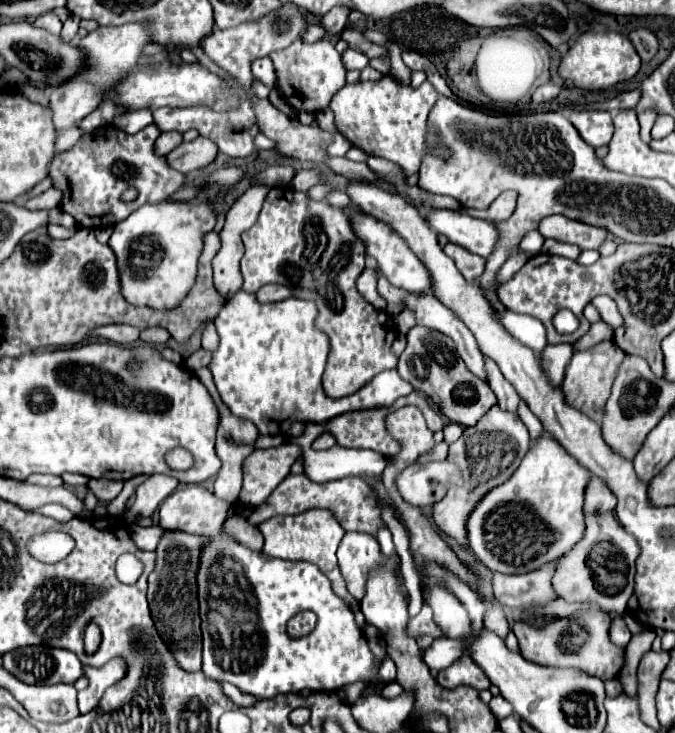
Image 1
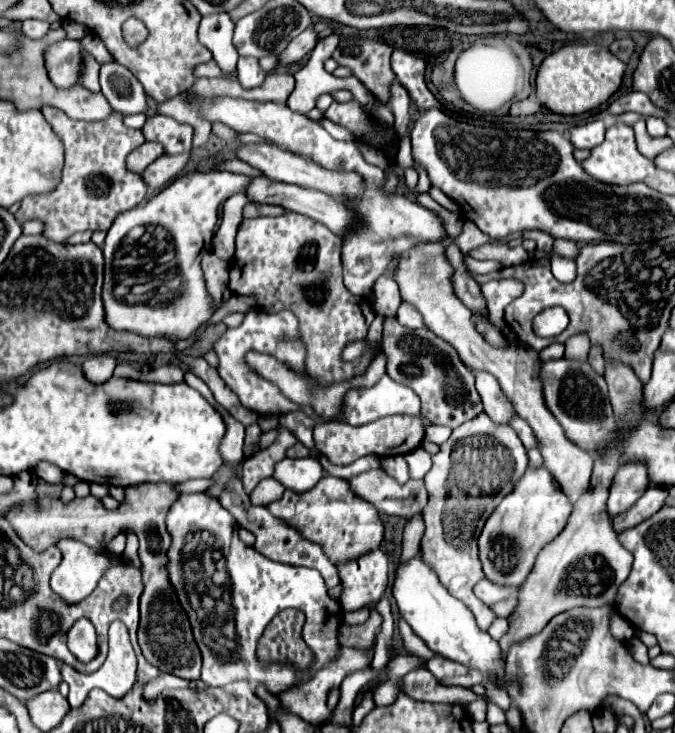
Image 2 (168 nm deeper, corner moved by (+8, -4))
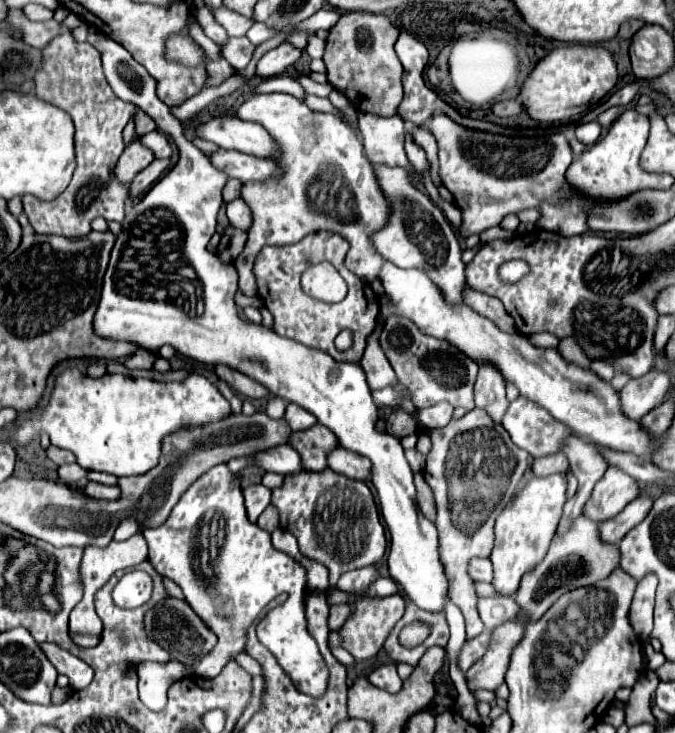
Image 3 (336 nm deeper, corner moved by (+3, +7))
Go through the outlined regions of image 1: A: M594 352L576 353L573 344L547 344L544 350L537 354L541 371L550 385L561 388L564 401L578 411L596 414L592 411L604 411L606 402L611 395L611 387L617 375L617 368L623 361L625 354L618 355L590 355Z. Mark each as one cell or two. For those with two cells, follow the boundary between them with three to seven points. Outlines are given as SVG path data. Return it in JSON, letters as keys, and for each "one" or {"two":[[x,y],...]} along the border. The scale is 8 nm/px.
{"A":{"two":[[575,353],[571,356],[565,367],[560,384],[561,387]]}}

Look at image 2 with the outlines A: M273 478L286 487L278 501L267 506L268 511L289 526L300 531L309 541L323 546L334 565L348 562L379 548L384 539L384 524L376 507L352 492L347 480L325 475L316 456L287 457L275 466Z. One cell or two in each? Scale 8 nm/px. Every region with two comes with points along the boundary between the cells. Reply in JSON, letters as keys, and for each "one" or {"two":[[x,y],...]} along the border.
{"A":{"two":[[325,476],[304,492],[296,492],[290,488],[286,489]]}}

